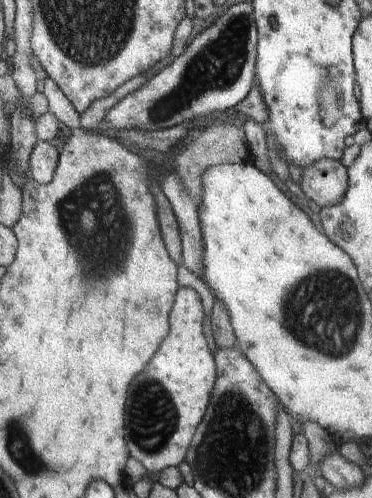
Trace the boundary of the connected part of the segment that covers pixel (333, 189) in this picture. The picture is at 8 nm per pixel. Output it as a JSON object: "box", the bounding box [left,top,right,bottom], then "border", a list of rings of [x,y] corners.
{"box":[300,158,347,207],"border":[[[321,158],[301,168],[300,190],[320,207],[338,204],[347,188],[347,170],[340,161]]]}

